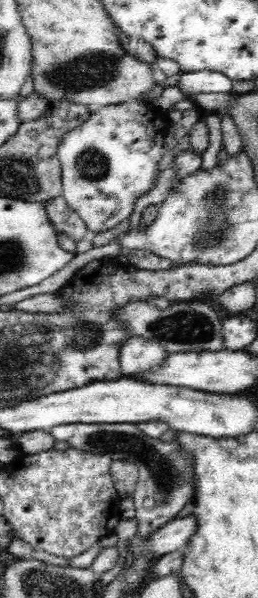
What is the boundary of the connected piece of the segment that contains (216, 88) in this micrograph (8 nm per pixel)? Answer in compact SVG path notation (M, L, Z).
M198 71L180 74L174 86L181 91L183 98L190 100L195 94L233 92L232 81L219 72Z

